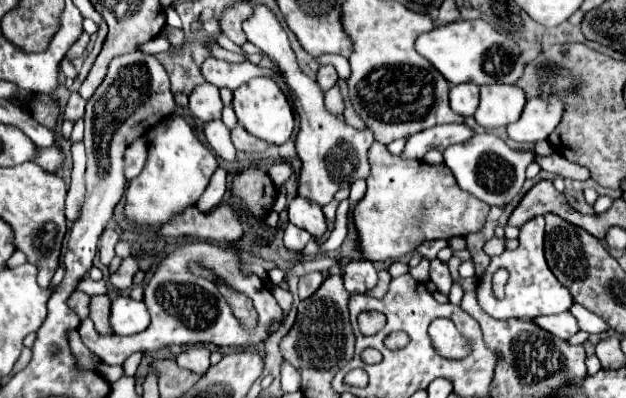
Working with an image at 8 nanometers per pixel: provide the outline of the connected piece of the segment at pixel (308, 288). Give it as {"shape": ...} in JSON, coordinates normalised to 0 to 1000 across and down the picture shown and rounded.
{"shape":[[[497,683],[478,698],[476,741],[481,754],[490,751],[498,744],[513,714],[518,709],[519,696],[511,683]]]}

